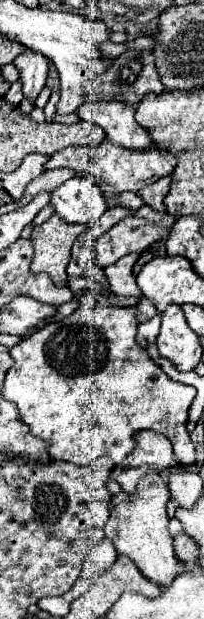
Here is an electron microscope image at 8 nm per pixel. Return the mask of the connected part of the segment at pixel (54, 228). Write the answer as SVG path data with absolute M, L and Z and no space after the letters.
M51 215L43 225L31 233L33 259L31 273L47 273L57 287L67 285L67 263L71 245L87 231L88 225L69 225L57 215Z

